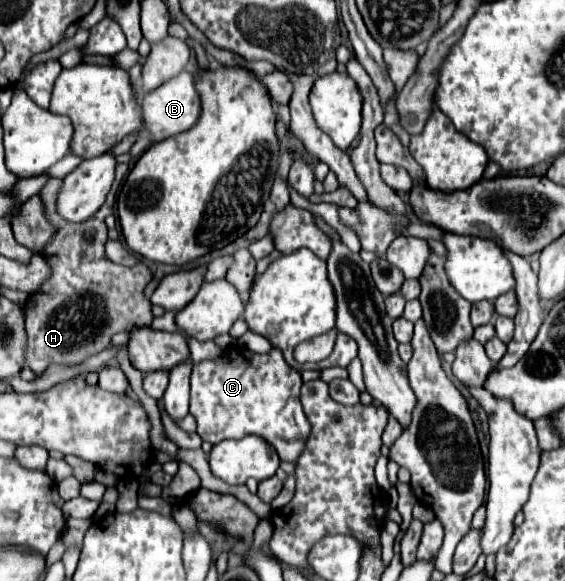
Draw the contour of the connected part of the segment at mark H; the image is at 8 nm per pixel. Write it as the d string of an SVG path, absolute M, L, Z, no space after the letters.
M118 166L116 170L118 178L112 192L108 194L108 200L104 202L100 212L96 212L90 220L82 224L66 224L54 212L54 192L58 192L58 184L62 184L62 180L50 178L40 190L44 214L48 222L56 228L56 232L54 236L50 236L48 244L40 252L42 256L46 256L52 274L38 286L38 290L30 294L26 306L26 366L30 366L38 376L44 374L46 368L52 364L82 364L86 358L112 346L114 334L122 330L150 326L152 322L152 306L144 298L144 288L152 280L152 272L148 270L148 266L118 266L110 262L104 254L104 244L108 240L108 228L104 224L104 218L112 214L118 182L126 174L122 166Z

